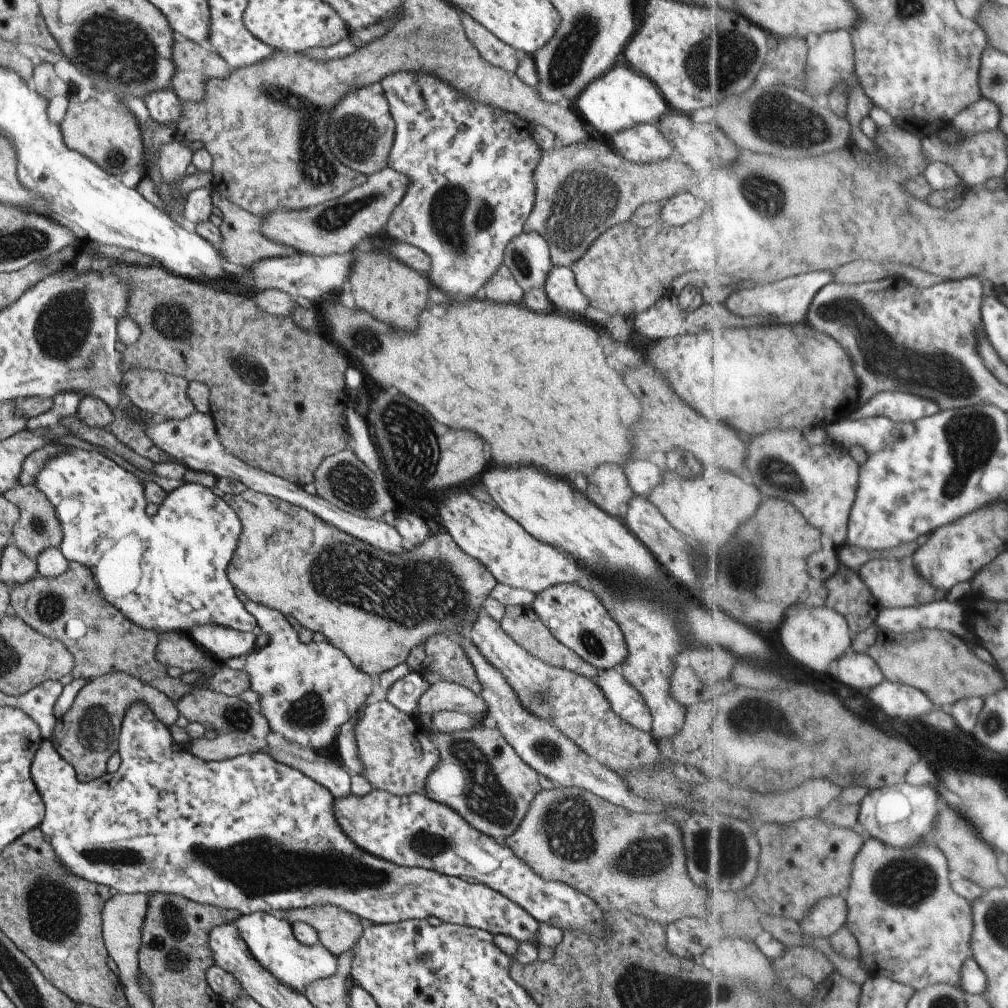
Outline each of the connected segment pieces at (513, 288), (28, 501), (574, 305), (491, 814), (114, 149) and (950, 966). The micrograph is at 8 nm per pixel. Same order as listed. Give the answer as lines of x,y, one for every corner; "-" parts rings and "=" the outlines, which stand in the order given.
503,262
499,264
499,268
493,272
493,276
481,286
480,290
480,297
495,304
522,303
522,288
515,282
509,268
=
33,484
17,485
2,492
5,500
17,506
19,510
18,518
12,526
11,542
21,550
29,560
35,561
37,554
45,548
58,548
61,542
62,532
59,521
57,520
53,506
41,494
=
553,266
547,274
547,280
542,289
553,306
559,313
569,314
572,317
582,315
587,306
587,298
577,288
573,273
569,267
=
490,722
479,724
471,730
459,730
459,732
451,732
451,734
438,732
430,726
427,736
435,744
435,748
439,752
439,760
437,760
437,766
425,776
426,797
457,812
477,832
502,842
519,826
531,800
541,790
537,780
538,773
515,754
513,748
507,744
501,733
=
73,94
68,98
59,128
63,144
69,150
77,151
109,174
120,177
130,168
143,163
145,150
142,148
139,126
130,112
105,107
93,97
81,101
=
869,837
855,856
852,880
844,892
847,902
847,924
857,943
861,944
862,961
872,975
890,977
918,991
939,983
961,988
961,970
971,954
975,921
971,903
952,887
948,857
932,842
913,848
895,848
877,838

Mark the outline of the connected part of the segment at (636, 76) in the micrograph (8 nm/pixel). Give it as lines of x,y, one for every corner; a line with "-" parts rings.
616,64
595,80
591,80
574,101
579,118
587,127
592,126
597,132
601,132
605,140
615,132
633,129
637,124
657,124
659,118
667,114
669,107
657,86
649,78
637,71
633,72
627,66

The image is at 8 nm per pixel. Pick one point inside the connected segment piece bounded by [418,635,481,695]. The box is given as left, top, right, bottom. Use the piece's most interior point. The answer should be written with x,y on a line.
443,661

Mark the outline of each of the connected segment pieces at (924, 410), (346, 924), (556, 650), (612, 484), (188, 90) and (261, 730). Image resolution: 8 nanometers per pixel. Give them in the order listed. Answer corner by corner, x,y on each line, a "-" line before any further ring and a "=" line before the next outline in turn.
886,391
861,405
849,418
855,421
885,416
896,422
917,422
939,411
940,407
936,403
919,397
918,394
=
325,904
321,907
311,906
292,911
292,913
287,910
283,912
285,920
290,914
291,921
302,921
311,926
318,934
319,943
324,945
332,956
349,950
357,940
360,940
362,929
358,925
357,918
335,906
=
517,605
505,607
505,612
500,620
500,626
503,632
505,632
515,644
521,646
529,656
541,660
543,664
549,664
549,666
560,668
561,670
568,670
569,672
573,672
573,674
583,676
583,678
593,679
597,676
598,670
596,668
583,662
574,652
571,652
571,650
559,644
559,642
551,636
549,630
539,622
539,619
535,616
535,612
531,610
531,607
=
607,464
591,472
587,482
587,492
584,492
586,497
605,514
617,519
623,518
625,504
633,493
624,470
=
173,40
171,44
171,62
175,66
175,74
171,76
171,90
180,102
201,102
203,86
209,78
225,78
230,72
227,63
211,48
191,40
=
203,680
199,681
195,690
183,694
175,705
178,714
181,714
188,723
200,724
204,730
212,730
215,734
215,737
210,740
191,740
189,742
189,754
201,760
229,760
242,754
260,753
267,748
265,738
270,730
256,706
249,705
237,697
219,694
208,686
203,686

